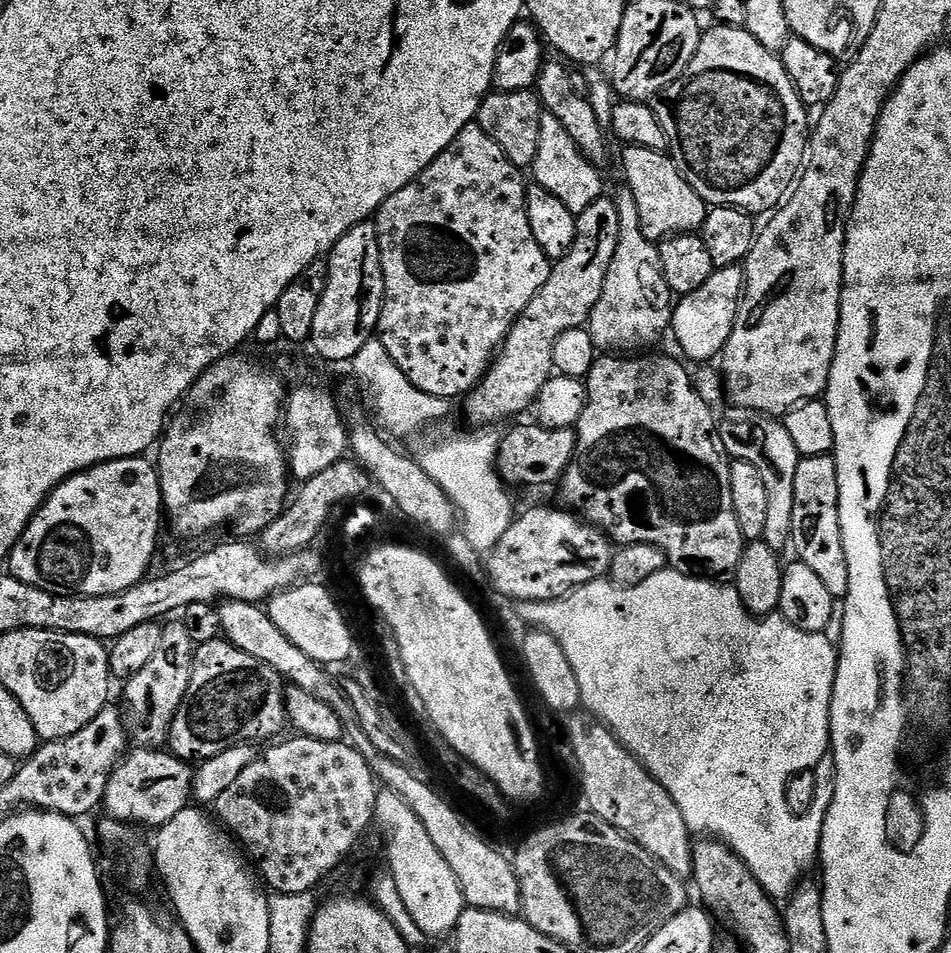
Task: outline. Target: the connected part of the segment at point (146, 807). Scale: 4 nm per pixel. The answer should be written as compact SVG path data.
M133 747L108 775L108 785L102 801L103 811L108 811L105 813L111 819L121 820L123 824L133 826L145 824L146 827L152 828L151 830L158 830L166 822L170 822L170 818L174 818L174 814L178 814L183 808L189 807L192 797L193 775L194 768L189 761L179 760L177 756L173 756L167 750Z

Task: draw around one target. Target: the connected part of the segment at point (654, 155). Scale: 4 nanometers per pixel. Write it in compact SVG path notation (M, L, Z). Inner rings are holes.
M625 147L622 152L622 163L624 162L623 183L628 184L634 192L635 205L638 206L638 218L641 219L642 234L648 240L659 242L668 236L683 236L685 234L696 234L703 229L708 217L708 205L703 198L682 178L678 166L672 161L667 151L659 152L649 148Z

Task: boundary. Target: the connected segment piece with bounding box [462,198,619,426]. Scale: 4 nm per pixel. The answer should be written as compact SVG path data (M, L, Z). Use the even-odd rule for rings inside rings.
M601 198L590 202L590 206L586 206L586 210L582 210L582 214L576 217L574 246L570 246L570 250L562 259L553 263L552 273L546 286L542 286L542 290L534 294L530 306L526 306L524 313L514 322L479 384L463 397L464 416L469 420L470 425L496 426L500 424L499 420L504 420L507 416L516 416L527 408L529 411L535 405L538 390L542 390L542 386L554 372L552 354L558 334L571 328L585 327L595 303L598 302L599 295L602 294L607 270L610 268L611 258L614 256L615 246L618 243L618 230L618 210L612 198Z

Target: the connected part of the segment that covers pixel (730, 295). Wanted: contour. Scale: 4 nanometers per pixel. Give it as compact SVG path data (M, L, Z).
M743 267L718 268L698 290L679 297L672 310L670 335L676 344L692 360L715 361L721 355L734 330L736 315L740 309L740 297L744 290Z

